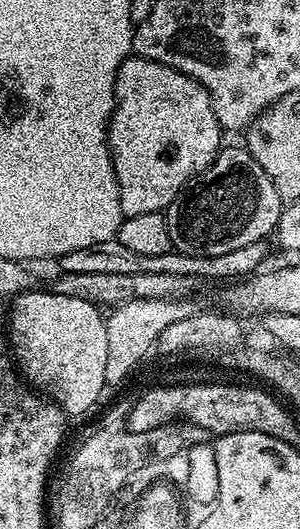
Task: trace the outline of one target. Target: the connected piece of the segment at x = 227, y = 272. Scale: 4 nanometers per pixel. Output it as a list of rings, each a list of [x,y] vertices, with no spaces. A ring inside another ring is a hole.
[[[117,237],[110,241],[94,241],[94,245],[74,249],[60,256],[58,266],[63,273],[130,273],[131,275],[134,273],[182,273],[195,275],[202,281],[204,279],[236,281],[241,277],[248,277],[259,272],[265,266],[264,258],[268,255],[268,245],[265,240],[259,239],[250,245],[242,245],[242,249],[234,249],[230,253],[218,253],[214,257],[191,255],[175,249],[162,253],[158,257],[142,257],[132,252],[126,245],[122,245],[122,241]]]

